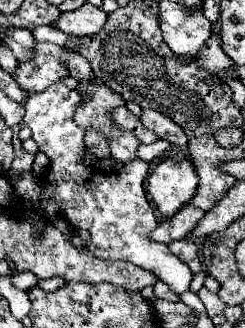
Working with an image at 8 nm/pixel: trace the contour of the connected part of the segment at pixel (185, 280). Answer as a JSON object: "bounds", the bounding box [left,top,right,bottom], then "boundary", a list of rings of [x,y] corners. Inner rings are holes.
{"bounds":[23,81,193,293],"boundary":[[[61,81],[47,87],[43,93],[29,93],[25,103],[23,121],[31,127],[39,149],[49,157],[49,169],[41,183],[41,201],[53,199],[59,213],[69,219],[73,229],[89,231],[89,251],[95,257],[109,261],[131,261],[133,265],[155,273],[175,293],[187,291],[193,279],[187,263],[179,261],[165,243],[155,243],[149,237],[149,233],[157,227],[157,217],[143,191],[149,165],[141,159],[133,159],[119,171],[95,171],[93,167],[87,167],[83,163],[85,131],[73,121],[77,103],[79,93]]]}

